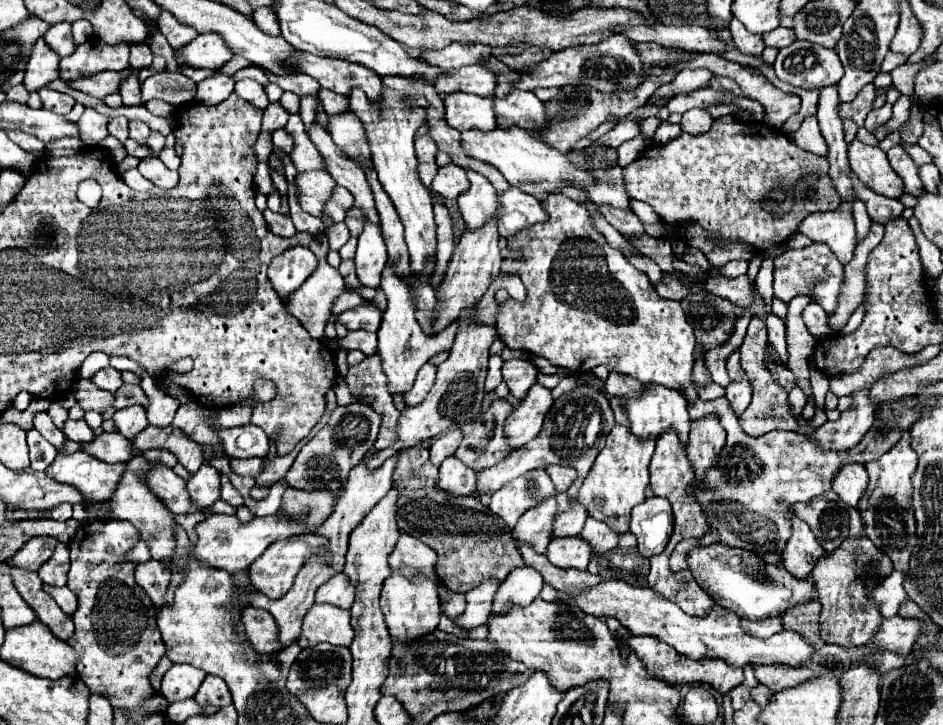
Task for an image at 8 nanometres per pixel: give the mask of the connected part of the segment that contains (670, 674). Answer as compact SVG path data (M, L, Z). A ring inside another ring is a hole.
M614 626L610 630L616 630L616 634L624 636L628 640L628 644L634 648L638 660L644 664L644 668L648 670L648 674L652 674L654 678L660 678L668 684L682 684L682 682L704 682L710 684L712 688L716 688L718 692L728 692L734 686L738 686L744 680L744 672L742 668L734 668L728 666L722 658L700 658L700 660L690 660L688 656L678 654L676 650L672 650L672 646L660 642L658 638L652 636L632 636L628 630L624 630L622 626Z

